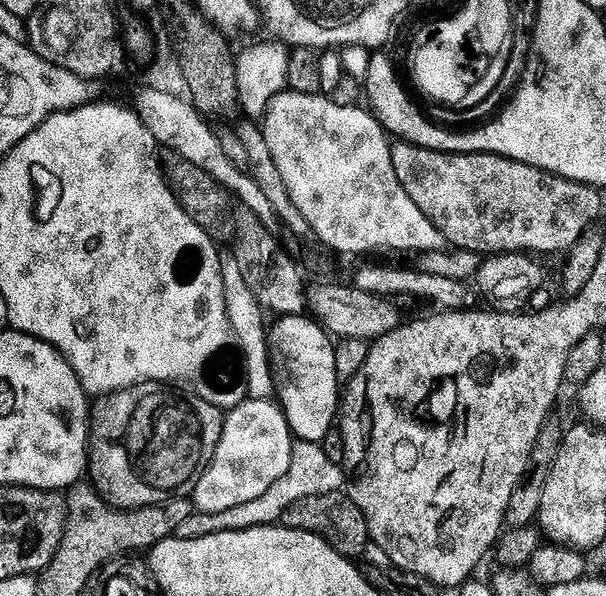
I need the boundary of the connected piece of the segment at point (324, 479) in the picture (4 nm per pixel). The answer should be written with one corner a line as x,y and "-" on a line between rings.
298,444
292,450
288,471
274,482
261,497
241,504
235,509
227,509
217,513
193,513
188,515
180,525
173,529
173,537
177,540
195,540
197,537
216,535
217,532
243,530
245,528
276,524
290,506
298,504
301,499
327,497
340,491
345,485
345,473
321,451
316,444

